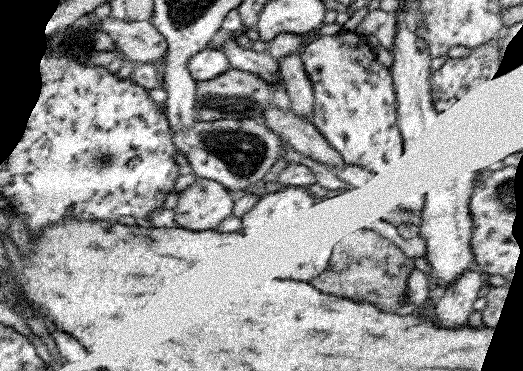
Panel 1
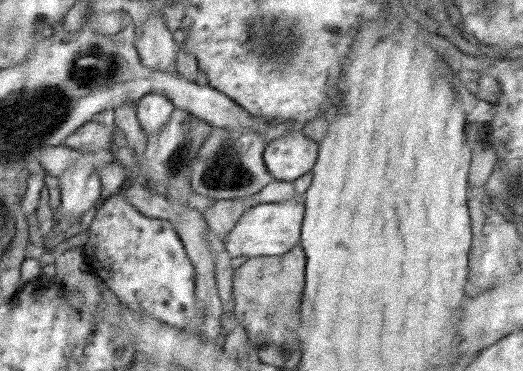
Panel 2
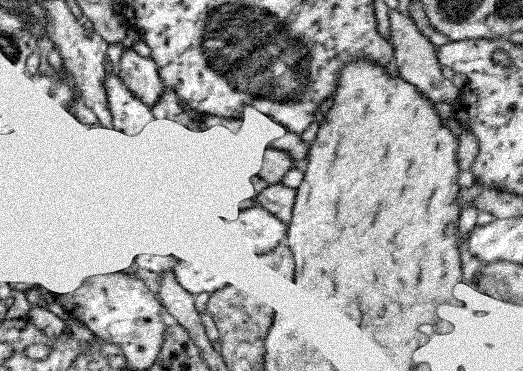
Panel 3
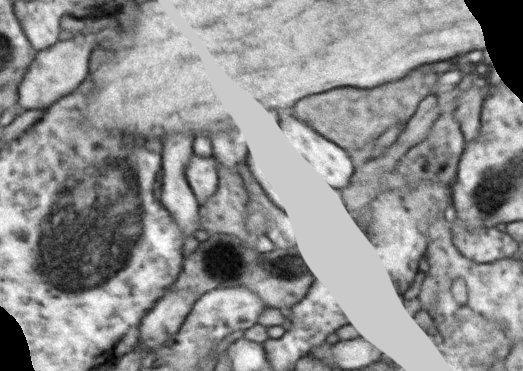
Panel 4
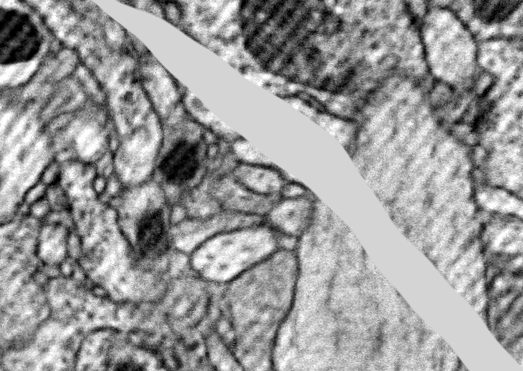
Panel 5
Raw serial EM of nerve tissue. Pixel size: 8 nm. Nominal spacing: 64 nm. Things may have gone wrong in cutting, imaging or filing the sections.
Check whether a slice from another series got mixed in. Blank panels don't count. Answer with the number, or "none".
none

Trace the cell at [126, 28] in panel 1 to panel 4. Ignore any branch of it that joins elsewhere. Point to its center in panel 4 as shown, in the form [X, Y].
[161, 325]

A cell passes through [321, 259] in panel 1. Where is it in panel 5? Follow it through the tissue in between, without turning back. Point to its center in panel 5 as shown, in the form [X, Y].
[220, 259]

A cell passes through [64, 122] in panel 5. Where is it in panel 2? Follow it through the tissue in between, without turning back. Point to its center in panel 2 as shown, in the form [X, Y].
[92, 136]

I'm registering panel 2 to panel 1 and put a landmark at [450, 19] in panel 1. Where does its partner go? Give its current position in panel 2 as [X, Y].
[41, 336]

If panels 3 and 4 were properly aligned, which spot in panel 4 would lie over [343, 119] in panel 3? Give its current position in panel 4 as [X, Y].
[138, 121]

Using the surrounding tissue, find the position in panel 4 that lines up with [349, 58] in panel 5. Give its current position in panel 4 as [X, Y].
[93, 166]

